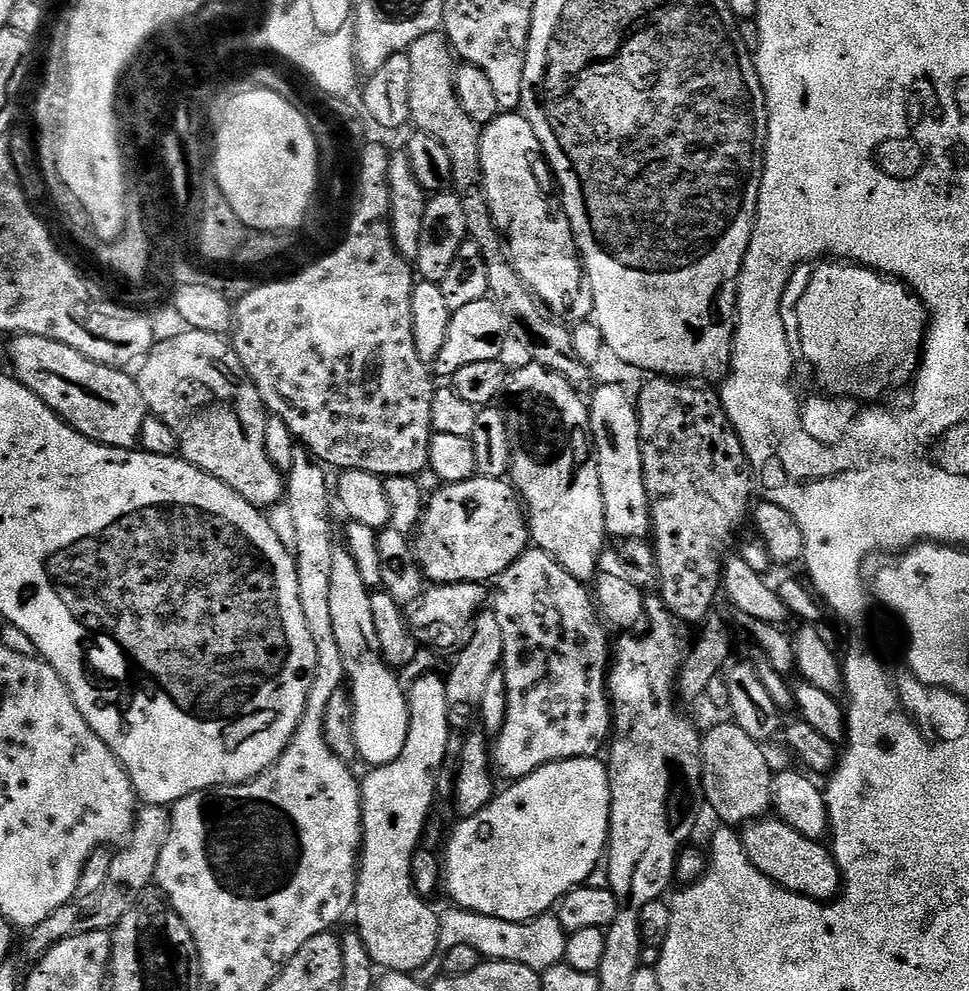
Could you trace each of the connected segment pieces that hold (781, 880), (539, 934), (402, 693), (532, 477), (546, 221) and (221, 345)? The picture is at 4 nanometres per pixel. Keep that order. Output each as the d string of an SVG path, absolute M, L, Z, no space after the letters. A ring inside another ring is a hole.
M761 818L743 829L744 849L753 866L766 878L811 900L831 902L842 891L840 867L821 841L811 840L779 818Z
M452 906L449 909L449 912L439 913L441 949L450 946L474 946L474 950L478 950L484 960L518 962L541 974L550 966L565 963L569 933L565 932L554 914L536 916L526 922L506 922L502 918L478 914L469 908Z
M346 550L334 554L334 570L330 570L330 618L334 618L334 638L344 664L347 687L354 710L354 742L357 757L368 766L394 762L406 746L410 726L405 685L384 661L374 630L374 614L370 610L372 592L362 582L354 558ZM352 687L352 688L351 688Z
M528 362L525 368L520 368L517 372L509 371L507 400L509 429L516 440L520 439L520 449L517 447L511 453L510 483L526 509L531 543L550 554L553 561L561 569L564 567L574 579L595 581L601 567L600 551L604 548L608 531L604 517L602 482L598 478L596 445L592 439L585 397L576 392L574 386L562 378L562 374L543 368L541 364Z
M501 114L480 133L480 161L482 162L482 185L488 197L488 210L492 221L506 237L508 259L516 267L516 273L524 279L529 292L555 319L572 326L587 321L592 316L592 291L589 290L584 274L584 261L576 250L576 239L559 203L551 204L540 189L540 180L532 169L536 152L541 151L538 138L523 114Z
M192 328L183 331L165 340L157 339L148 355L143 357L140 373L135 373L135 382L142 390L149 413L170 426L178 438L179 455L188 463L230 486L230 490L246 498L255 508L271 510L277 507L286 496L286 476L266 454L266 422L270 413L255 384L248 379L238 354L221 333Z

